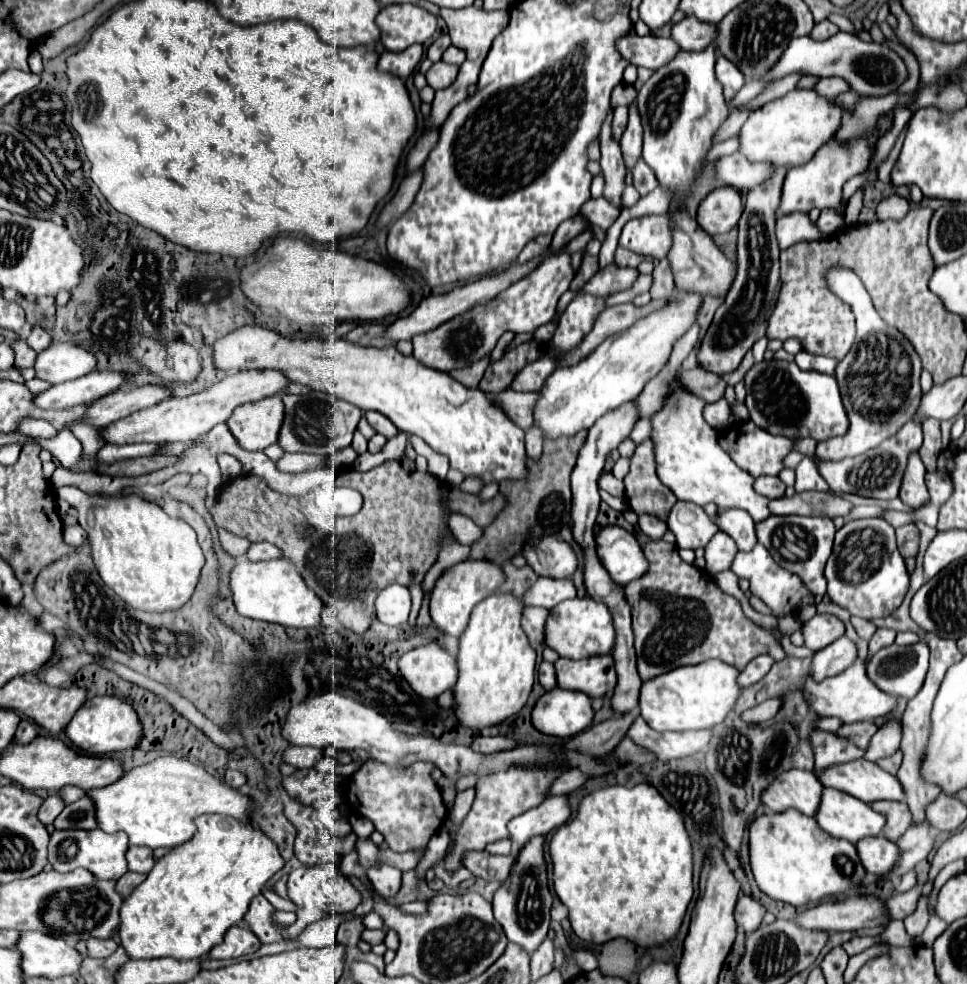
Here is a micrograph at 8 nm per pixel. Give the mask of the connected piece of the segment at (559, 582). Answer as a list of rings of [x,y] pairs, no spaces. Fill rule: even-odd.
[[[537,578],[521,600],[523,606],[541,606],[551,610],[569,598],[575,598],[575,586],[569,578]]]

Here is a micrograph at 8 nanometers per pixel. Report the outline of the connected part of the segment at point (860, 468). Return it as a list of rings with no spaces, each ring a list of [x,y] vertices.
[[[907,422],[895,436],[883,440],[879,446],[867,450],[865,454],[843,458],[837,462],[819,460],[815,454],[811,458],[815,460],[819,474],[825,478],[825,482],[829,484],[833,492],[849,492],[849,494],[859,494],[859,496],[869,496],[869,498],[893,500],[899,496],[901,480],[907,468],[907,458],[911,452],[917,452],[921,448],[921,442],[923,442],[921,426],[917,426],[915,422]]]

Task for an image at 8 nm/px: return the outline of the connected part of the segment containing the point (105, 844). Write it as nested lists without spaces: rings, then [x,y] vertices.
[[[55,830],[49,840],[49,862],[57,872],[69,872],[75,868],[85,868],[97,878],[121,878],[127,872],[125,850],[127,834],[105,834],[103,830]]]

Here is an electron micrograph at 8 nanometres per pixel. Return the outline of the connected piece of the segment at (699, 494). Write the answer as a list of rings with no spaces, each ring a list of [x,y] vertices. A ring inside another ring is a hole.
[[[675,380],[675,394],[669,398],[665,408],[657,412],[653,422],[651,440],[655,442],[655,458],[657,458],[657,472],[659,480],[671,488],[677,500],[695,502],[697,506],[705,506],[715,502],[719,510],[739,508],[749,512],[755,522],[761,522],[771,516],[769,512],[769,498],[755,492],[753,482],[755,478],[741,470],[725,450],[717,444],[717,432],[703,420],[703,406],[701,398],[695,398],[687,390],[683,390]]]

